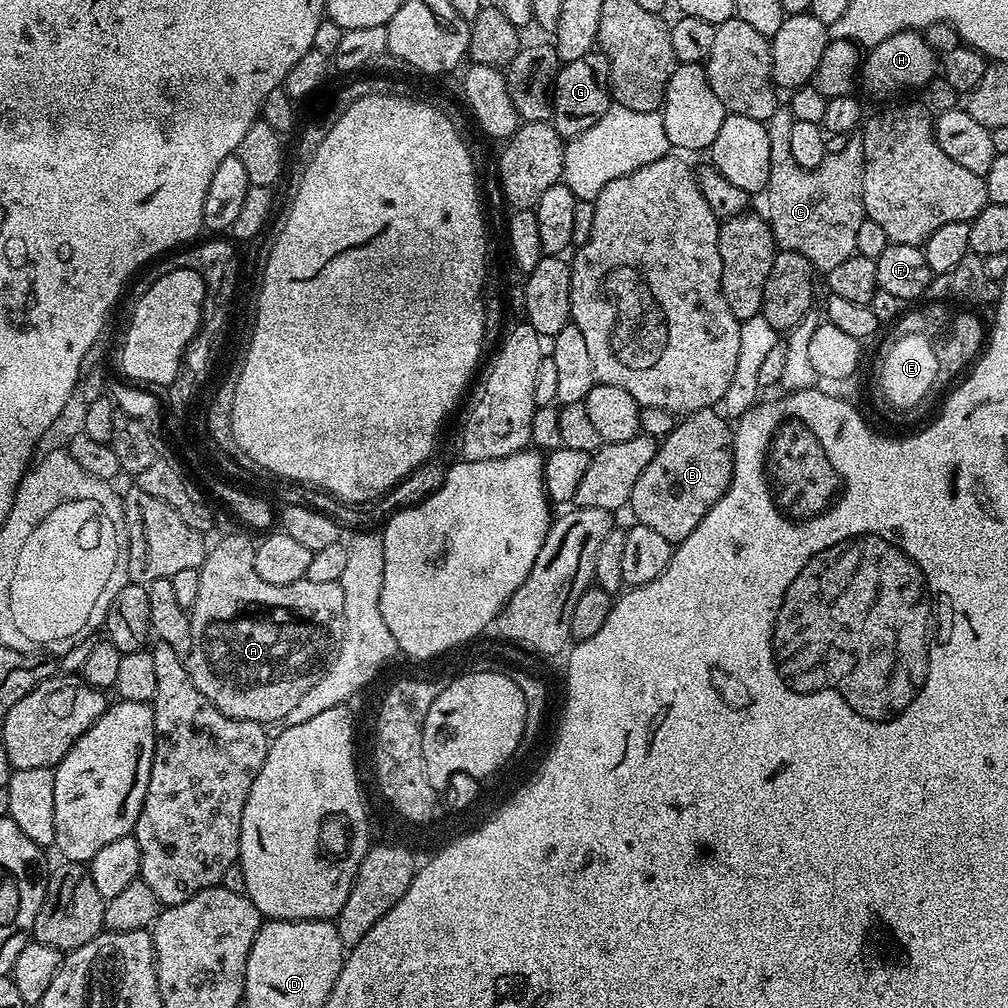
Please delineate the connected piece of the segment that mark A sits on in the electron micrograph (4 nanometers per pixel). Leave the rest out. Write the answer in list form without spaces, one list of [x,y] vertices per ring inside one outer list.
[[[224,536],[213,548],[211,545],[207,549],[204,564],[199,568],[198,598],[190,610],[192,649],[186,657],[186,663],[194,686],[198,686],[198,690],[202,690],[202,694],[206,694],[208,701],[219,712],[235,720],[249,720],[255,724],[271,726],[275,720],[276,723],[284,721],[286,714],[290,714],[290,709],[299,702],[302,694],[306,694],[306,690],[310,690],[310,686],[314,686],[314,682],[318,682],[318,678],[322,678],[322,674],[332,665],[332,659],[338,654],[344,633],[344,603],[340,582],[310,582],[303,579],[298,582],[290,582],[286,586],[274,586],[274,582],[262,582],[262,578],[258,578],[258,570],[254,570],[255,553],[256,544],[248,536]]]

